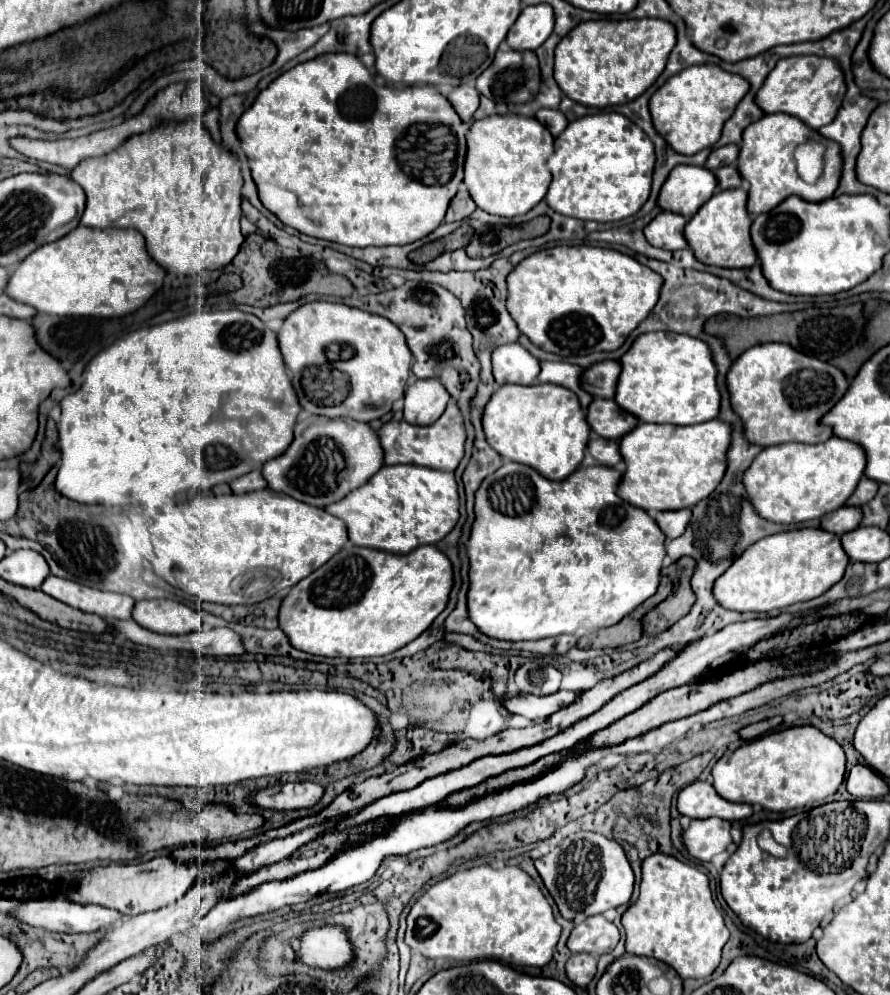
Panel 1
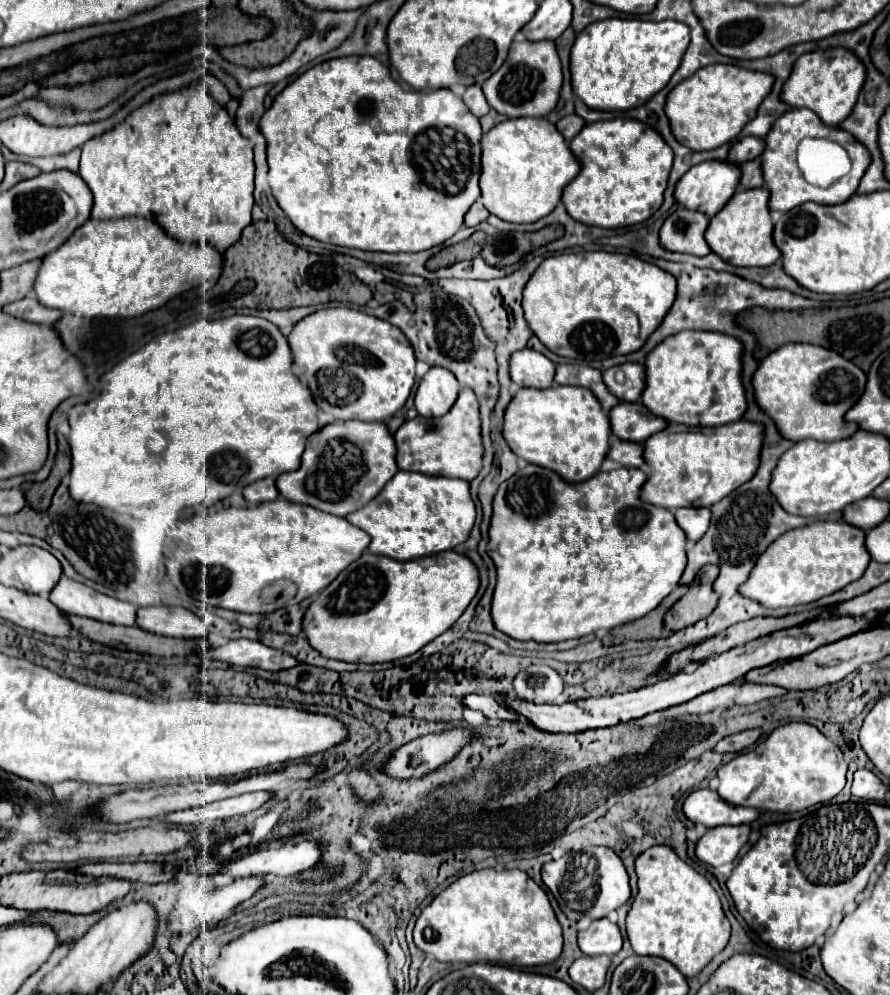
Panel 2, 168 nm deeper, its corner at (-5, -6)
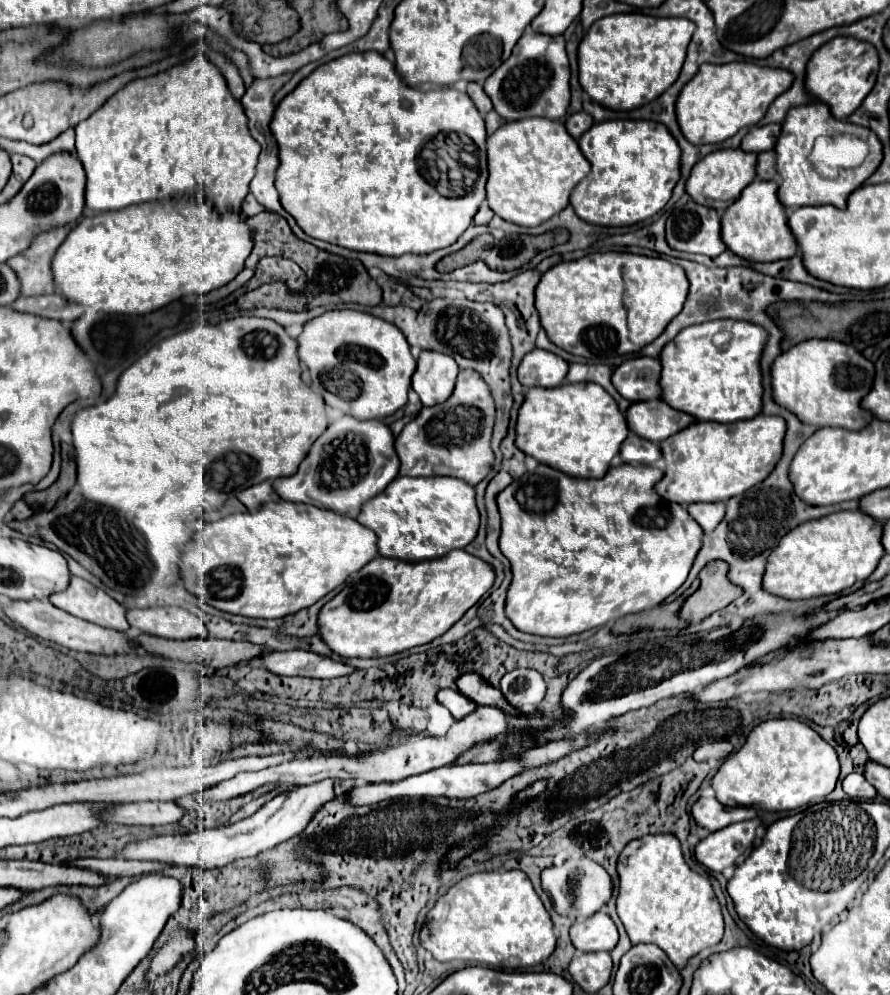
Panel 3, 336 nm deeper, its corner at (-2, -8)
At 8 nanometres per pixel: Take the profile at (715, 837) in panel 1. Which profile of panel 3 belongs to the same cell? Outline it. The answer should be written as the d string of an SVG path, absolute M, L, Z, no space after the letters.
M756 817L742 823L732 823L730 827L710 833L706 839L702 839L696 845L696 851L694 851L696 859L710 871L722 871L734 865L740 853L744 853L754 841L758 825L760 825L760 819Z

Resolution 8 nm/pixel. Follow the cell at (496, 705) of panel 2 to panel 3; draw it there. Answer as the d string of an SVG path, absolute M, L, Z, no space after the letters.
M440 691L438 693L438 701L450 709L450 713L454 715L454 719L464 719L466 715L470 715L478 705L472 699L466 699L460 691Z

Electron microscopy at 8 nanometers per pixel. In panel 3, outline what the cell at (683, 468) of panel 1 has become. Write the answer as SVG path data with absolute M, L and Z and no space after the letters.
M758 415L754 419L728 423L728 425L696 421L660 443L666 471L654 489L664 501L678 503L682 507L686 507L690 503L726 501L726 499L750 489L752 485L760 483L762 479L766 479L766 475L770 475L770 471L778 463L778 455L782 455L782 435L784 435L782 419L766 417L766 415Z

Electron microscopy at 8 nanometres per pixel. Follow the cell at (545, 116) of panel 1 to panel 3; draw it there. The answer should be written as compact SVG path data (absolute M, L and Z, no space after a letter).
M580 111L580 113L574 113L574 115L570 115L568 119L566 119L566 131L574 137L574 139L578 139L584 131L588 131L590 127L592 127L592 117L588 115L588 113L584 113L584 111Z

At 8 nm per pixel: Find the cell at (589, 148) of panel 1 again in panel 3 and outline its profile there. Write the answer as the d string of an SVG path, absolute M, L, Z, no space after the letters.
M614 119L594 123L580 139L578 139L582 155L590 161L590 173L572 189L570 205L574 213L594 225L606 227L624 227L644 221L656 215L672 197L672 189L678 181L678 143L662 123L654 121L636 121L636 119Z

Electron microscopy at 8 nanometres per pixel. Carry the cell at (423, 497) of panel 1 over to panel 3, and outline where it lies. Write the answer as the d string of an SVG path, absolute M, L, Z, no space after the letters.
M396 477L380 495L372 497L356 519L360 525L372 529L378 537L378 553L382 557L424 561L446 555L452 549L464 549L478 533L480 513L474 501L474 487L456 477Z

